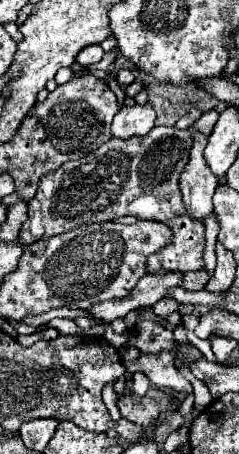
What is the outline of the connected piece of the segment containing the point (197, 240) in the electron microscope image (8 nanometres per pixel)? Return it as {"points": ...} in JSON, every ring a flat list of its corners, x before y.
{"points":[[206,110,198,122,194,122,192,126,188,126,186,130,178,130,178,128,170,128,170,126,154,126,146,136,136,136,136,138,110,138,106,144,102,144,98,150,94,150,92,154,88,154,82,160,74,160,74,162,66,162,60,166,60,170,56,170,54,174,46,174,46,178,42,178,36,196,28,202,28,220,24,224,24,228,20,230,22,242,34,244,40,238,48,238,48,236,56,236,86,224,94,224,94,222,104,222,104,220,116,220,120,216,136,216,140,220,158,220,170,226,170,230,174,232,174,240,170,246,166,246,164,250,160,250,158,254,148,258,148,272,152,270,178,270,178,272,188,272,188,270,200,270,204,266,202,262,202,254,204,254,204,224,194,222,192,218,188,218,184,202,182,202,182,194,178,192,178,176,182,174,188,158,190,158,190,148,192,148,192,132,202,132,204,136,208,136,214,128,218,120,218,112,214,110]]}

